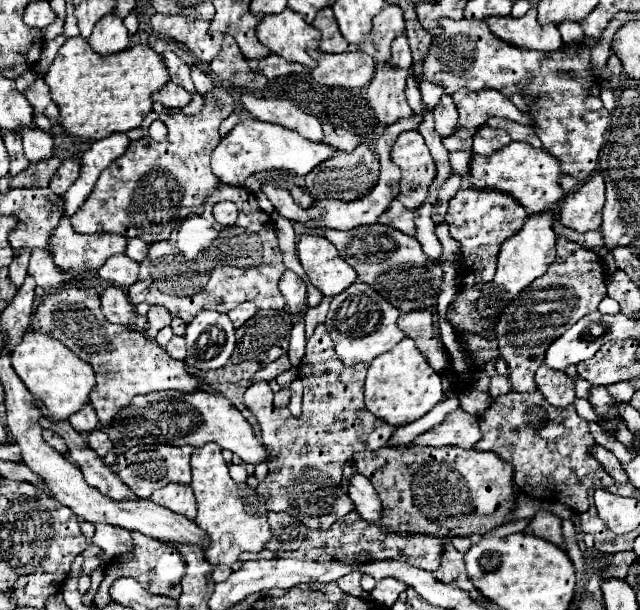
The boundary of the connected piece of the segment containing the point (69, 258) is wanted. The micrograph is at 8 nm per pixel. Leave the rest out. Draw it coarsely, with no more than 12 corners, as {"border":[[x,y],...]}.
{"border":[[64,216],[50,254],[64,272],[98,270],[126,236],[78,234]]}

